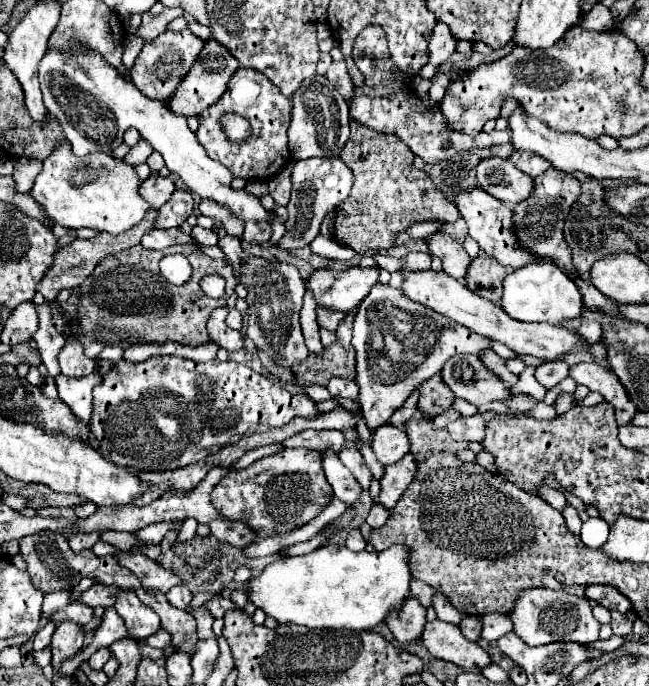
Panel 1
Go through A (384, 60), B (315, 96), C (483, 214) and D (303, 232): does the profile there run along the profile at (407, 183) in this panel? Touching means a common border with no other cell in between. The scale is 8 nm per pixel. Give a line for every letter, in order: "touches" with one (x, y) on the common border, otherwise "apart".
A: touches (385, 132)
B: touches (347, 138)
C: touches (457, 207)
D: touches (352, 183)

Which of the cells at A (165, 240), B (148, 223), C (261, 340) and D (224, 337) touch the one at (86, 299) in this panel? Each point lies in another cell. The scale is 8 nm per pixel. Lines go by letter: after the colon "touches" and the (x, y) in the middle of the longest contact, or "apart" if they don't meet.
A: touches (165, 249)
B: touches (103, 258)
C: touches (231, 269)
D: touches (211, 312)

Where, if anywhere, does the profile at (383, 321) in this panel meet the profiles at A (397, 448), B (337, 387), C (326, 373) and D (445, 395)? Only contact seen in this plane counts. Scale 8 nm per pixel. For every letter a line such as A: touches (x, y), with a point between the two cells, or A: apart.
A: touches (380, 425)
B: touches (358, 389)
C: touches (352, 344)
D: touches (427, 378)

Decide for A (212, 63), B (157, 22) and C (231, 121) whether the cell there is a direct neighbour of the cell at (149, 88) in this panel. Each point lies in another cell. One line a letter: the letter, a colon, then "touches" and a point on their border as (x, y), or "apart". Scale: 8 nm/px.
A: touches (187, 72)
B: touches (156, 37)
C: apart

